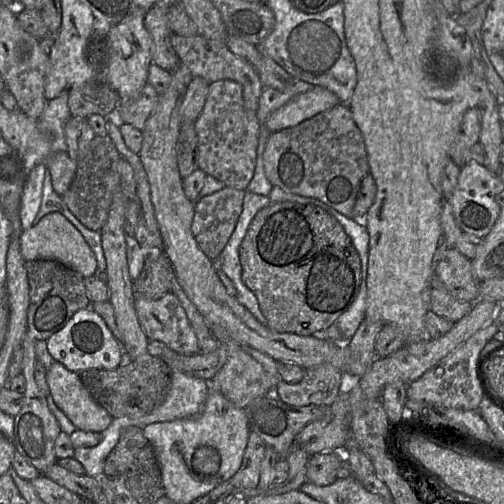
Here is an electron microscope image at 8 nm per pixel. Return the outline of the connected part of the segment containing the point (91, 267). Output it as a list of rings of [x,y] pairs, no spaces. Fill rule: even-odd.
[[[51,212],[20,234],[20,249],[25,261],[54,260],[78,272],[84,278],[94,276],[97,262],[80,232],[59,212]]]

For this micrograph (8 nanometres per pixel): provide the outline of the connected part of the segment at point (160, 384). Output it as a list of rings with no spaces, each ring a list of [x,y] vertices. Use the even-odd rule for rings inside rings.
[[[144,354],[132,360],[129,365],[113,370],[87,369],[76,372],[81,383],[92,398],[112,418],[139,418],[151,413],[164,400],[171,379],[171,371],[158,354]]]

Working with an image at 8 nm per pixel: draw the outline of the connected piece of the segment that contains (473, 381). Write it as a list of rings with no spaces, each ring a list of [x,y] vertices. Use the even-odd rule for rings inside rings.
[[[494,320],[476,331],[464,343],[442,358],[417,380],[408,384],[407,398],[434,403],[448,408],[478,410],[483,400],[476,375],[476,364],[481,350],[498,332],[500,327]]]

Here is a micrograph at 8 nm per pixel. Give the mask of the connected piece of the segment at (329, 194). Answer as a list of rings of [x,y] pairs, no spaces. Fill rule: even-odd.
[[[346,104],[321,112],[302,123],[271,133],[263,154],[267,179],[285,192],[320,200],[347,217],[353,217],[353,208],[363,178],[369,173],[365,142],[361,131]]]

